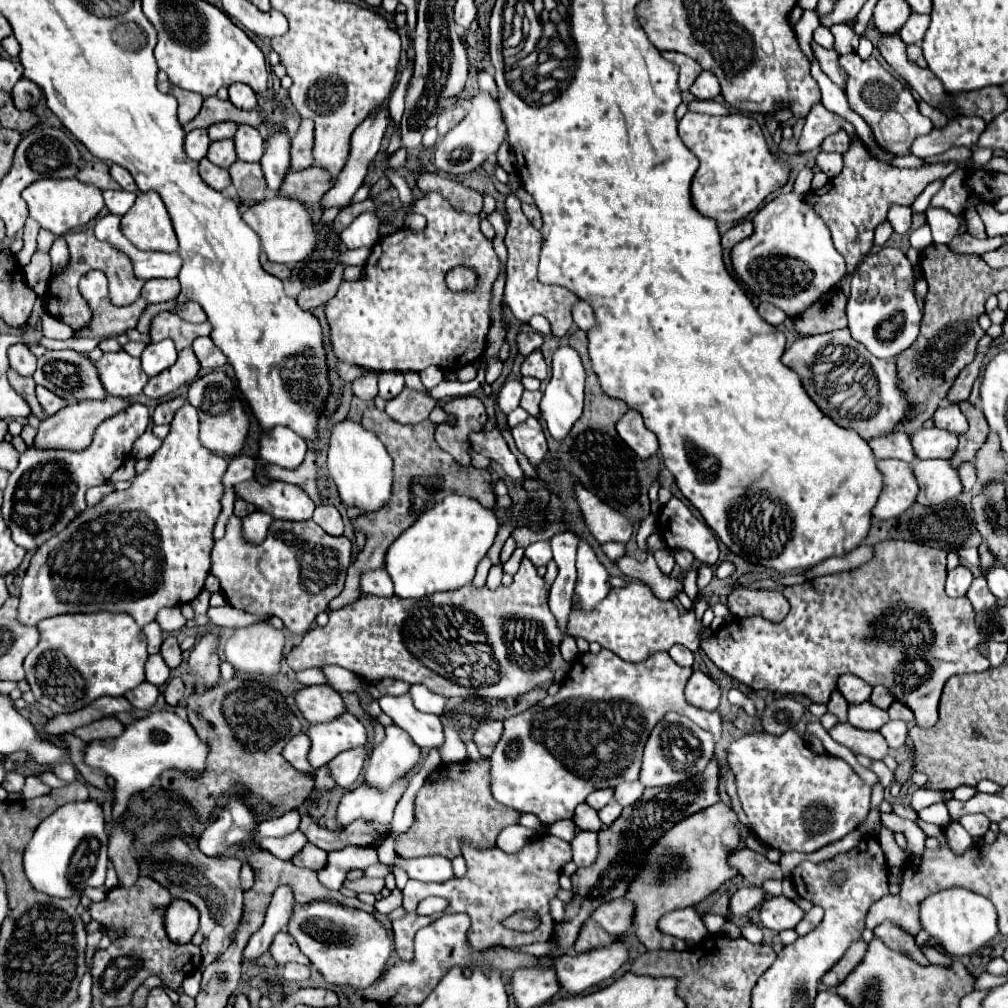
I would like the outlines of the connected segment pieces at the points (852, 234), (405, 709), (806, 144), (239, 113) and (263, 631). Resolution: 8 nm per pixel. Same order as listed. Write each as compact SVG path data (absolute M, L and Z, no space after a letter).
M858 135L852 137L852 143L848 151L842 153L842 157L844 169L836 177L828 179L828 183L822 189L808 191L806 203L828 225L836 251L846 259L848 275L856 271L860 261L874 247L874 229L886 221L886 213L892 205L912 205L916 195L920 195L928 183L932 183L934 179L946 179L954 169L968 165L934 163L920 169L898 169L872 157Z
M408 693L400 697L384 695L378 699L378 703L382 711L392 717L394 723L402 727L422 749L444 745L444 727L440 717L418 711Z
M816 103L806 117L802 135L798 139L798 153L806 153L806 151L812 151L814 147L820 147L820 143L828 135L836 133L840 127L844 127L848 135L854 133L854 127L850 123L846 123L836 113L830 113L822 103Z
M206 97L200 113L190 123L184 125L184 131L190 133L196 127L210 127L210 125L220 123L220 121L246 123L246 125L252 125L252 127L262 125L262 117L260 117L260 113L256 109L242 111L242 109L234 107L230 101L222 101L218 97Z
M268 623L236 629L224 645L224 657L240 675L274 677L280 671L284 635Z

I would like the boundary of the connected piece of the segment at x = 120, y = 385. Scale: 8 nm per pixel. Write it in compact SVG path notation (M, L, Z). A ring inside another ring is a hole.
M126 351L104 353L104 357L96 361L96 367L104 389L114 397L134 397L142 393L148 381L148 375L144 375L140 367L140 359L130 357Z

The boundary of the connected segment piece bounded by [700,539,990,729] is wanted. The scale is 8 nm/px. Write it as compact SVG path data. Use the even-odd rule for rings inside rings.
M892 539L892 541L882 541L876 545L876 557L866 563L860 565L854 571L844 571L844 573L836 573L836 575L824 575L824 577L816 577L810 579L802 585L788 585L784 587L784 595L790 601L790 613L784 617L784 621L780 623L768 623L766 619L760 617L748 617L748 619L740 619L740 617L732 617L732 621L724 623L716 633L712 633L708 639L702 641L702 649L704 653L710 657L710 661L722 669L726 675L738 679L740 683L744 683L746 687L750 687L752 691L758 689L766 689L772 693L780 693L780 695L806 695L810 701L814 703L828 703L832 691L836 689L836 681L840 675L844 673L852 673L860 679L864 679L866 683L870 683L872 687L876 685L884 685L894 699L906 703L914 715L916 715L916 725L920 729L932 729L938 721L938 701L940 701L940 693L944 689L944 683L952 677L952 675L964 675L964 673L980 673L984 669L990 667L988 659L982 657L976 649L978 643L984 641L984 637L978 633L976 623L974 623L974 609L968 597L948 597L944 591L944 583L946 583L946 551L938 549L938 547L930 547L924 543L916 543L916 541L902 541L902 539ZM936 633L944 633L944 641L936 641Z

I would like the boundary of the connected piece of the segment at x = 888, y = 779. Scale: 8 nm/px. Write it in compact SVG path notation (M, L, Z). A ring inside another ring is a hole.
M858 757L858 763L860 763L862 767L866 767L866 769L872 769L872 771L878 775L880 783L882 783L884 787L890 787L890 783L892 783L892 779L894 779L894 773L892 773L882 761L872 761L872 759L866 759L866 757Z

